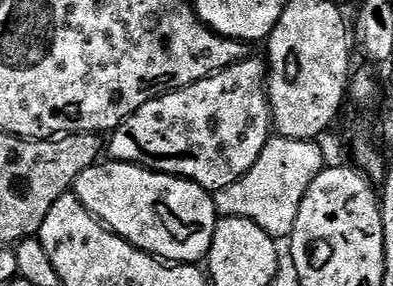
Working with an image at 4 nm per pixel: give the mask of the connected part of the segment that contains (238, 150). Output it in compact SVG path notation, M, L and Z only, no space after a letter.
M250 55L245 61L240 61L237 65L232 65L229 69L224 69L222 73L215 73L213 76L203 79L194 85L188 85L185 89L176 89L173 93L168 93L162 97L156 97L154 101L149 101L139 111L135 111L128 119L121 122L120 127L112 130L107 141L107 153L114 161L126 161L132 165L141 165L145 169L153 169L157 173L170 173L172 177L188 177L197 185L210 191L216 191L223 187L231 187L231 183L238 181L259 159L263 147L269 142L271 130L273 129L273 112L269 109L269 91L267 88L267 65L261 61L257 55Z

